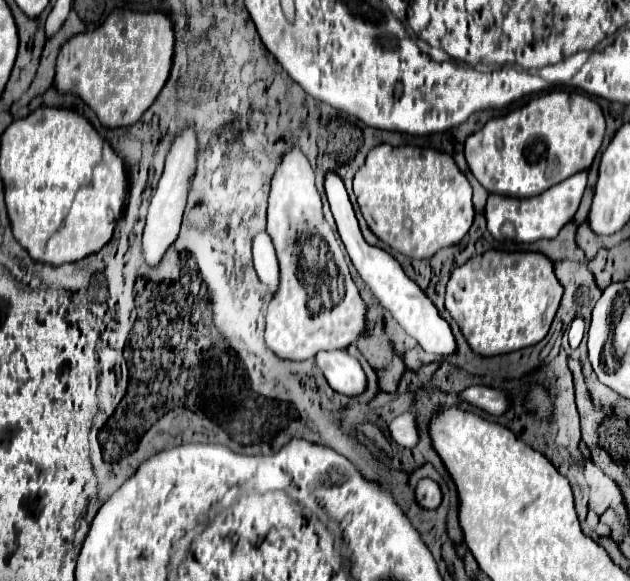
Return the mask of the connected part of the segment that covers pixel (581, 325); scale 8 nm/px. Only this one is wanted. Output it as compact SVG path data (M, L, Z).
M577 316L577 318L573 320L571 328L569 328L569 344L571 344L571 348L577 348L577 346L581 344L583 334L585 334L585 320Z

